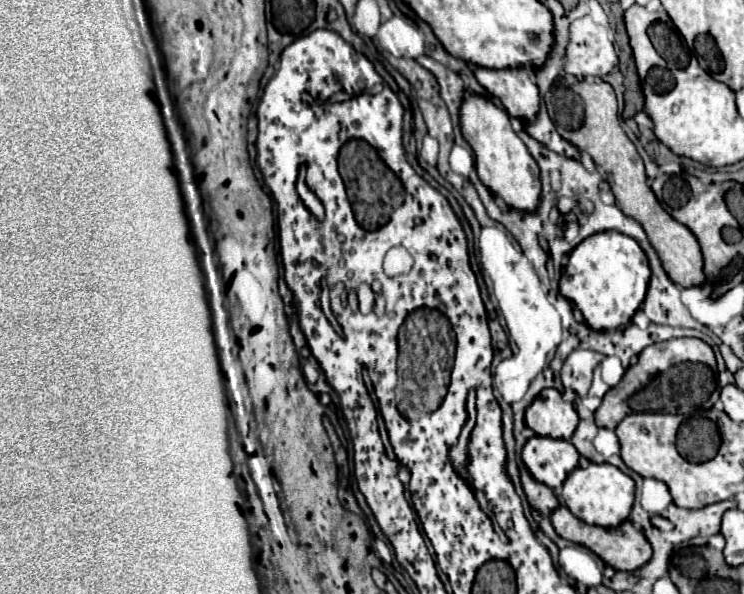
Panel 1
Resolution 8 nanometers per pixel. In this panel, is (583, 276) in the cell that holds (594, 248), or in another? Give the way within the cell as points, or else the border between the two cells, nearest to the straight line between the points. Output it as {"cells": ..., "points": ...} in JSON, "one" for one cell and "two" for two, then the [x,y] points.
{"cells":"one","points":[[583,263],[588,273]]}

